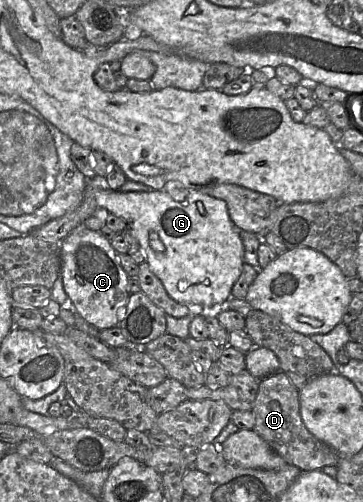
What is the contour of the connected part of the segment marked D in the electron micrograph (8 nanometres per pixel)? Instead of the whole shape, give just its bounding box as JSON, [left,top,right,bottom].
[252,371,340,471]

